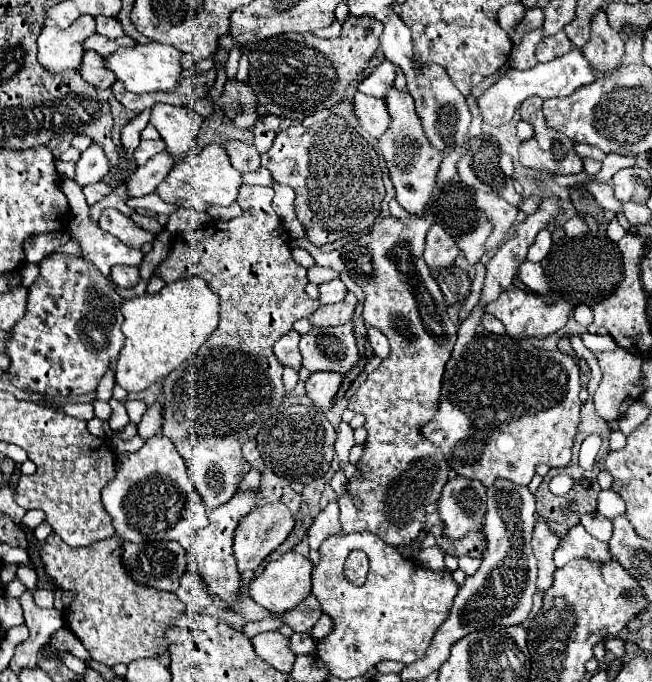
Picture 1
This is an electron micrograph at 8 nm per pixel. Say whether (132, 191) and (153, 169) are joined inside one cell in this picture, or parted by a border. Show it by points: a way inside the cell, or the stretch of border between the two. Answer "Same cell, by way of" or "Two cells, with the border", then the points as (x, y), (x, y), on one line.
Same cell, by way of (140, 179)

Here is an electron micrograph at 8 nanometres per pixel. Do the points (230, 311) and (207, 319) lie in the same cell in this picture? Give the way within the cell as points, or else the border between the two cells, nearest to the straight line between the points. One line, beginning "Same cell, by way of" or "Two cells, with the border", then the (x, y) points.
Two cells, with the border (209, 339), (209, 337), (212, 337), (213, 331), (217, 329), (217, 325), (219, 324), (220, 303), (217, 296)

